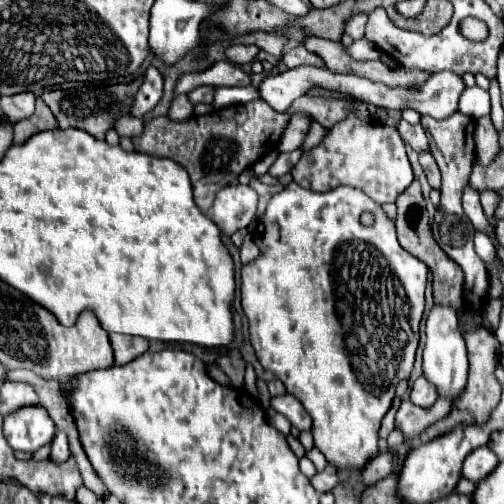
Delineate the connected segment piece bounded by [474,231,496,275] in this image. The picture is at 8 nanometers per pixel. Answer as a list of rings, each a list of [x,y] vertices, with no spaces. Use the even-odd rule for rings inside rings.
[[[476,231],[474,245],[476,245],[476,253],[478,253],[478,257],[484,261],[486,271],[488,271],[488,275],[490,275],[490,271],[492,271],[492,261],[494,261],[494,255],[496,255],[490,237],[484,235],[484,233],[480,233],[480,231]]]

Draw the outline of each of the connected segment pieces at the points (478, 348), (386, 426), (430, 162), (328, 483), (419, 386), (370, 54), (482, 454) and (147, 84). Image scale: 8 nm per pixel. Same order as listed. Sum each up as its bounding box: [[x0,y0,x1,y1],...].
[[420,327,502,443],[380,397,400,439],[420,153,440,189],[310,467,338,493],[410,375,438,407],[346,39,382,59],[462,447,498,483],[130,67,162,117]]

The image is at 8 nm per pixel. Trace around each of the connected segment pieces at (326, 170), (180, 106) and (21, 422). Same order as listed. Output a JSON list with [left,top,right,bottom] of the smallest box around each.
[[290,113,414,205],[168,95,194,121],[2,405,54,453]]

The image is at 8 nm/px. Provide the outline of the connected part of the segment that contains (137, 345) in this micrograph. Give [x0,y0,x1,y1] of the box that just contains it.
[110,333,148,365]

